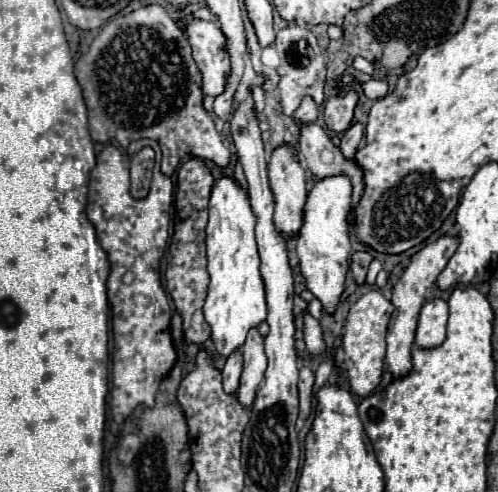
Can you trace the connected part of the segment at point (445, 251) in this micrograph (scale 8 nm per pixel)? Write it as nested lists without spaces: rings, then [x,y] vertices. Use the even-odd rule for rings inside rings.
[[[440,236],[436,242],[426,244],[420,252],[416,252],[410,258],[410,264],[406,266],[404,274],[400,276],[400,280],[394,284],[392,290],[392,304],[394,304],[394,312],[390,318],[390,326],[388,326],[388,352],[386,352],[386,362],[388,362],[388,370],[392,372],[392,376],[406,376],[406,372],[410,372],[412,368],[412,344],[414,344],[414,334],[416,334],[416,322],[418,322],[418,314],[420,308],[426,300],[426,292],[428,288],[436,282],[438,274],[444,270],[444,266],[448,264],[448,260],[452,258],[452,254],[458,248],[458,236]]]

